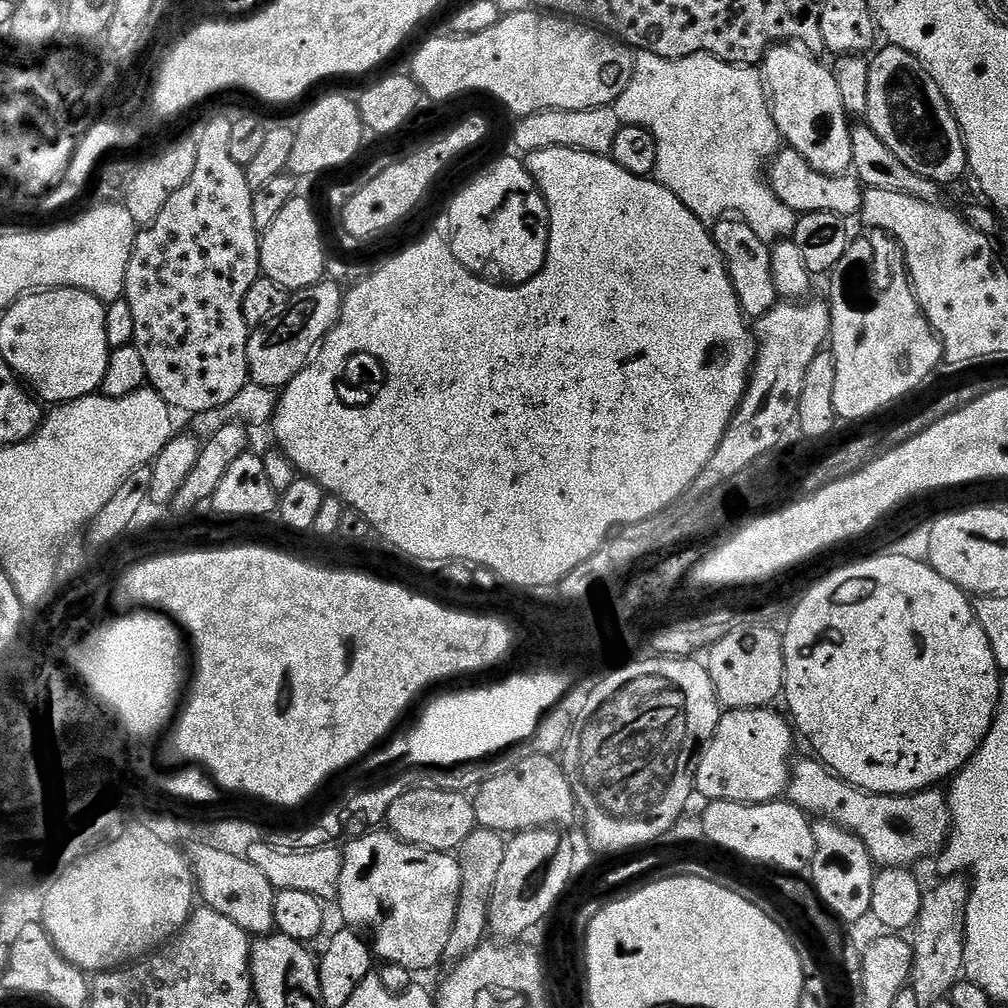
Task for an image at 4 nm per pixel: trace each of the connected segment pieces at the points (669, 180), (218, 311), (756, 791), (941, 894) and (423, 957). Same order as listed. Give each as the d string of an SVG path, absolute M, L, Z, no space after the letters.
M637 51L632 62L630 82L614 107L621 125L642 126L654 134L654 142L658 142L655 179L699 220L715 222L735 214L746 221L769 246L791 237L795 232L798 214L776 197L766 179L766 169L772 157L780 151L782 137L772 117L770 97L761 73L755 67L727 64L706 52L667 60L658 58L658 54Z
M212 116L200 128L200 133L194 136L196 141L196 157L194 158L194 174L182 186L182 190L174 190L170 194L170 202L162 206L158 218L147 226L141 227L136 233L136 246L130 254L130 262L126 266L126 282L124 283L123 300L130 306L130 315L134 318L134 338L138 354L142 354L142 362L146 365L146 374L150 381L150 387L161 396L169 408L195 414L204 411L218 410L226 406L228 402L244 386L250 383L248 375L248 337L250 329L246 318L242 314L242 298L246 298L246 290L254 286L254 282L260 279L260 238L261 233L257 232L254 226L254 214L252 213L253 189L246 182L244 173L245 165L234 162L230 155L230 130L232 129L233 117Z
M771 707L728 710L721 715L712 737L703 745L694 764L694 788L705 797L705 801L729 800L739 804L770 804L785 795L790 761L792 756L792 736L794 728L783 715L772 712Z
M957 874L939 881L937 888L924 892L924 901L910 936L912 945L912 974L910 987L918 998L921 1006L931 1006L936 1000L943 1000L951 993L957 980L961 979L964 971L964 931L966 930L966 910L968 909L968 893L970 884L963 875Z
M368 830L365 836L360 836L357 840L352 840L348 845L342 848L343 860L341 862L341 877L338 878L337 895L335 903L340 904L340 916L345 920L345 925L351 926L356 930L365 930L369 928L372 931L370 935L370 944L374 949L375 955L384 959L383 963L388 966L405 968L410 974L424 972L427 968L432 968L437 963L443 961L446 942L450 942L450 934L454 930L454 914L458 914L458 898L460 897L460 887L462 886L462 870L460 861L455 855L446 852L435 852L422 846L408 844L404 840L398 839L387 830Z

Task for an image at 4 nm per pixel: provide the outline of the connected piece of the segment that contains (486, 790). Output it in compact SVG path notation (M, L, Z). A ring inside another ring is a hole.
M526 756L518 761L513 768L506 770L506 774L491 776L481 788L475 789L474 814L479 827L489 828L501 834L515 834L525 832L531 828L550 828L565 830L572 823L577 823L578 809L574 792L564 773L563 763L556 756Z

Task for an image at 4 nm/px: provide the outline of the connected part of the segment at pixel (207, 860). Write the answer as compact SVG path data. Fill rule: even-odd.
M207 842L197 845L197 848L190 852L190 863L194 869L194 883L199 899L218 914L230 918L230 922L237 924L249 937L269 935L276 926L274 898L277 890L262 870L258 870L246 855L226 854L224 850L218 850Z

